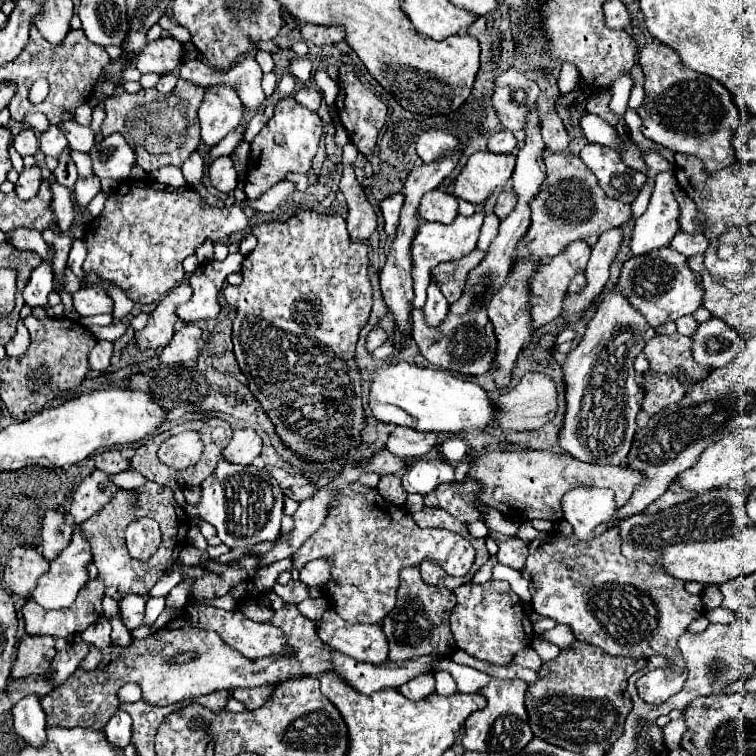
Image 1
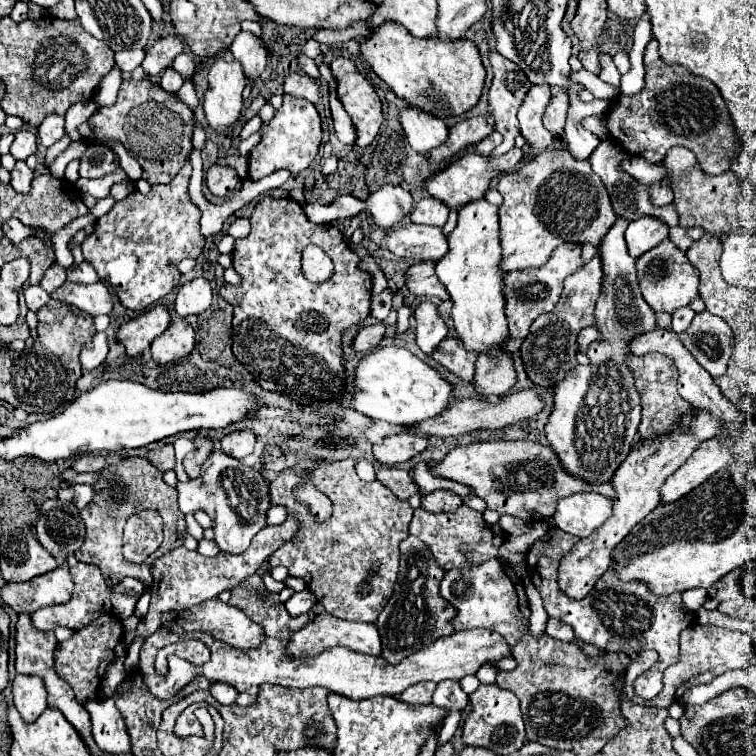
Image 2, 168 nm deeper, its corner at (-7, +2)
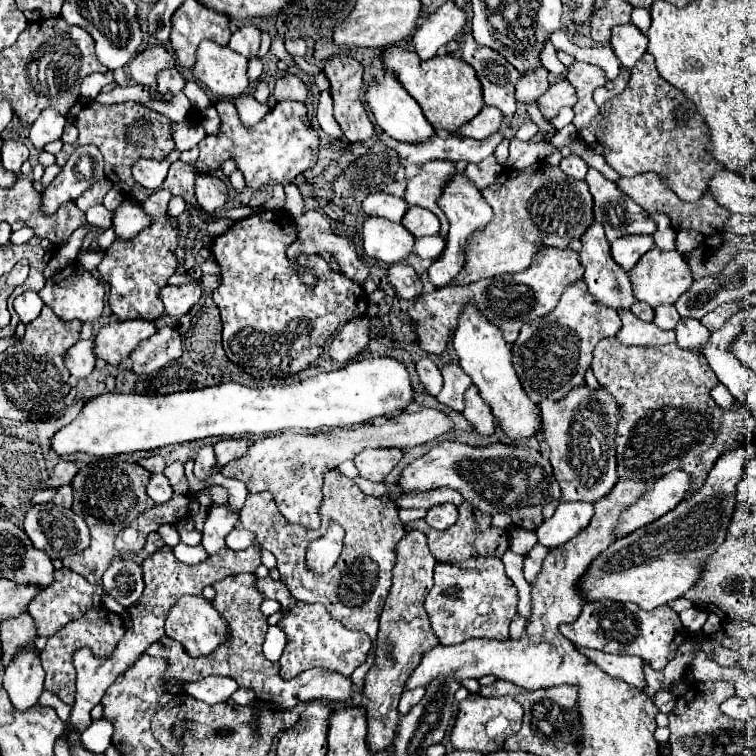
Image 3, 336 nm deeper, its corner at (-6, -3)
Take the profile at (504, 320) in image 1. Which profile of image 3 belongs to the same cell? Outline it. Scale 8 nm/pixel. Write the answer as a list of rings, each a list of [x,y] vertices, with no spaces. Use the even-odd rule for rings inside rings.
[[[470,386],[464,394],[464,418],[470,422],[470,426],[474,428],[476,434],[480,436],[490,436],[494,434],[494,418],[488,410],[488,404],[480,398],[480,394],[476,394],[476,386]]]

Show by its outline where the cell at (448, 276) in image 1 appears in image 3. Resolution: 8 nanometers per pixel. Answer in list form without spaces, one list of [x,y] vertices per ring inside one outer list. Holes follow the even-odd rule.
[[[394,264],[394,266],[390,266],[390,270],[386,274],[386,280],[394,288],[394,292],[400,298],[404,298],[404,300],[416,298],[420,294],[420,290],[422,290],[422,282],[420,282],[418,274],[408,264]]]

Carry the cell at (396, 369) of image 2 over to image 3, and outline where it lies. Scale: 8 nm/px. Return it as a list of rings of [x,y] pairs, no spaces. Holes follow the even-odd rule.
[[[382,356],[362,358],[340,370],[322,372],[302,382],[274,388],[248,388],[236,382],[224,382],[168,396],[102,394],[84,404],[78,418],[54,434],[52,450],[60,456],[74,452],[114,456],[212,436],[236,438],[244,434],[280,432],[292,428],[316,430],[322,426],[356,426],[370,422],[372,418],[404,412],[412,402],[412,396],[414,392],[410,388],[406,366],[394,358]]]

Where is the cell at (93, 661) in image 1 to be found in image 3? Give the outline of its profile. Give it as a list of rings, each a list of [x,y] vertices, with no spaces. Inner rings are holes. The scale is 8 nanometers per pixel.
[[[92,608],[92,610],[88,610],[88,614],[80,616],[76,622],[70,622],[62,630],[58,630],[54,636],[48,638],[48,644],[42,650],[42,654],[40,654],[42,668],[46,672],[44,688],[54,692],[64,704],[72,706],[74,694],[76,694],[76,674],[74,674],[76,670],[72,666],[74,650],[82,648],[82,646],[88,646],[94,655],[101,658],[109,657],[114,648],[118,646],[118,642],[124,636],[124,632],[126,632],[126,628],[124,628],[122,618],[118,614],[106,610],[106,608]]]

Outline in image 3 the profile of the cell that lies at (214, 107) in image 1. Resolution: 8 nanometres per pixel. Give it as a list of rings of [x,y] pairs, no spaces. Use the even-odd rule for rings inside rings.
[[[212,40],[200,42],[200,46],[196,50],[196,64],[194,64],[192,72],[194,72],[194,78],[218,98],[236,98],[248,88],[248,82],[250,82],[248,74],[246,74],[248,58],[244,58],[242,54],[230,50],[228,46],[220,46]]]

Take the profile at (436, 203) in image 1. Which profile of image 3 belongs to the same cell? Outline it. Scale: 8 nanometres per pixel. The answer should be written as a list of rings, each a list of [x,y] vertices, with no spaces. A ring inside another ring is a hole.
[[[410,206],[408,212],[402,218],[402,226],[414,236],[414,238],[422,238],[422,236],[434,236],[440,228],[438,218],[424,208],[416,208]]]

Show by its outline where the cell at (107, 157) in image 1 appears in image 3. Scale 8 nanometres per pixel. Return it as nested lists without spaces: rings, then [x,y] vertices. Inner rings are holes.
[[[78,146],[62,166],[60,174],[42,192],[42,214],[52,216],[58,206],[74,202],[88,186],[100,178],[104,178],[104,162],[100,150],[96,150],[96,146]]]

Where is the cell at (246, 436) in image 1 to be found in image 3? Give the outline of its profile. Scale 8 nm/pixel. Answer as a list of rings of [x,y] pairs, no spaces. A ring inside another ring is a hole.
[[[228,438],[228,440],[220,440],[214,444],[214,456],[216,456],[216,462],[220,466],[240,458],[246,454],[248,450],[248,444],[250,440],[248,438]]]

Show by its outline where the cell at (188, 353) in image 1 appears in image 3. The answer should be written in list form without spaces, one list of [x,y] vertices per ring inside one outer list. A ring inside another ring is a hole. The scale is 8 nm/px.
[[[164,326],[162,330],[158,330],[154,336],[150,336],[148,340],[142,340],[130,354],[132,366],[130,370],[134,374],[150,374],[154,370],[160,370],[162,366],[166,366],[168,362],[176,360],[182,354],[182,338],[180,334],[170,328]]]

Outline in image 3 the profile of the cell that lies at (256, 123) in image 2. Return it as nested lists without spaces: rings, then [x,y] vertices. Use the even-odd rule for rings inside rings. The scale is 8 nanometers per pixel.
[[[240,94],[236,100],[234,100],[236,108],[238,108],[238,114],[240,114],[240,120],[246,124],[246,126],[254,126],[258,124],[266,114],[268,114],[268,104],[260,104],[254,96],[250,94]]]

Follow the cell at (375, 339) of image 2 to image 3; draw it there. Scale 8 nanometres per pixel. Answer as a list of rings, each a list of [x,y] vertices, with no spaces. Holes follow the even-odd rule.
[[[368,316],[352,318],[332,338],[328,348],[330,360],[336,364],[348,362],[354,356],[358,356],[368,346],[368,342],[370,342],[370,318]]]

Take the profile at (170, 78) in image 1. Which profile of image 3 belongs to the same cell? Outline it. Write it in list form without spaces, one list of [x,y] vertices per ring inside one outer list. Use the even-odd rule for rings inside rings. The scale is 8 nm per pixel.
[[[170,68],[170,70],[162,70],[158,74],[158,92],[162,94],[180,94],[182,92],[182,84],[184,78],[180,76],[180,72],[176,68]]]

